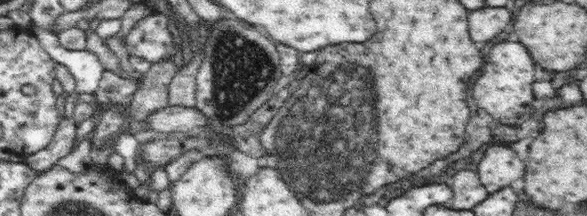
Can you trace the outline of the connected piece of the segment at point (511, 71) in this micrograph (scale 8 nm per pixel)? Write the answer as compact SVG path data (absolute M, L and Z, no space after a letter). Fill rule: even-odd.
M503 42L489 50L487 62L479 80L473 86L473 100L479 108L489 112L495 120L507 126L519 126L531 118L531 102L533 102L533 86L535 82L535 62L531 60L527 48L517 42Z

